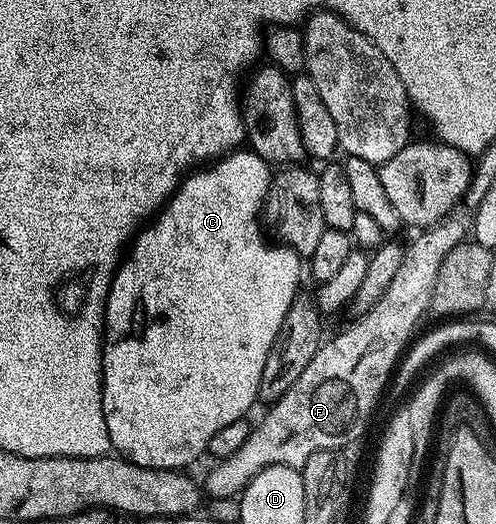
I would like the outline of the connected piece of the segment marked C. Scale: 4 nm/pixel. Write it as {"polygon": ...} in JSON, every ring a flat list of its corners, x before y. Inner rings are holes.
{"polygon":[[237,148,225,154,224,157,215,159,211,164,204,164,199,168,193,169,185,177,184,181,180,183,179,188,175,190,171,198,164,203,159,213,133,237,130,245,127,247,126,253,123,255,120,265,116,268,116,275,112,277,112,283,108,289,108,299,104,305,104,325,102,327,102,337,104,339,104,355,102,356,102,372,104,373,102,376,102,412,106,420,106,432,110,432,112,450,117,455,127,458,129,462,133,462,139,466,150,466,153,468,188,468,188,465,195,458,205,457,208,448,208,438,214,436,214,432,219,432,220,429,226,428,226,424,231,424,234,420,245,417,249,413,247,410,252,405,257,405,260,396,258,384,262,381,262,367,266,364,266,356,270,356,270,348,274,344,274,336,278,336,278,328,282,328,282,319,286,317,286,308,290,308,290,304,295,300,298,291,301,289,300,266,302,270,302,259,300,255,295,254,288,246,281,246,279,244,268,246,269,239,262,229,262,207,264,205,264,197,268,191,268,181,272,179,272,175,273,171,270,169,269,163,265,162,263,158,258,157,250,148]]}

